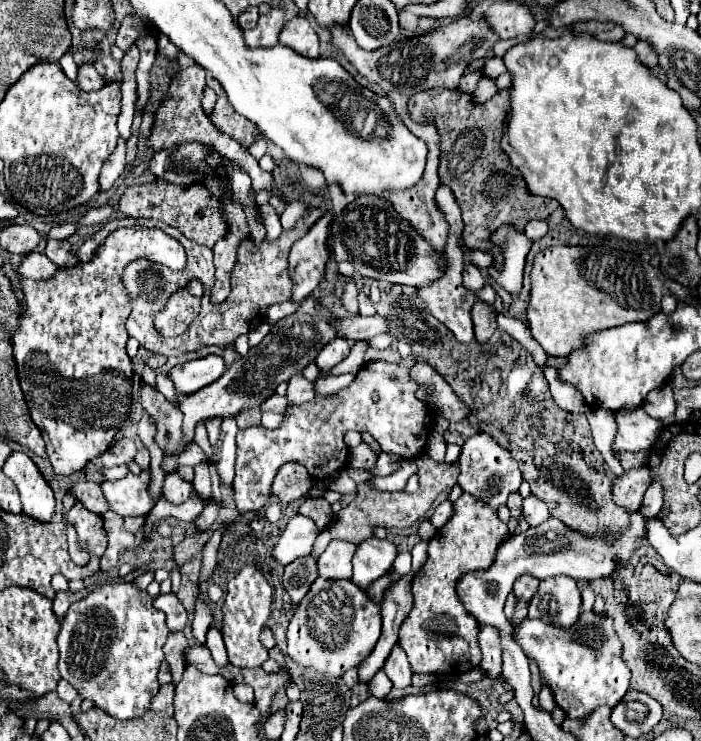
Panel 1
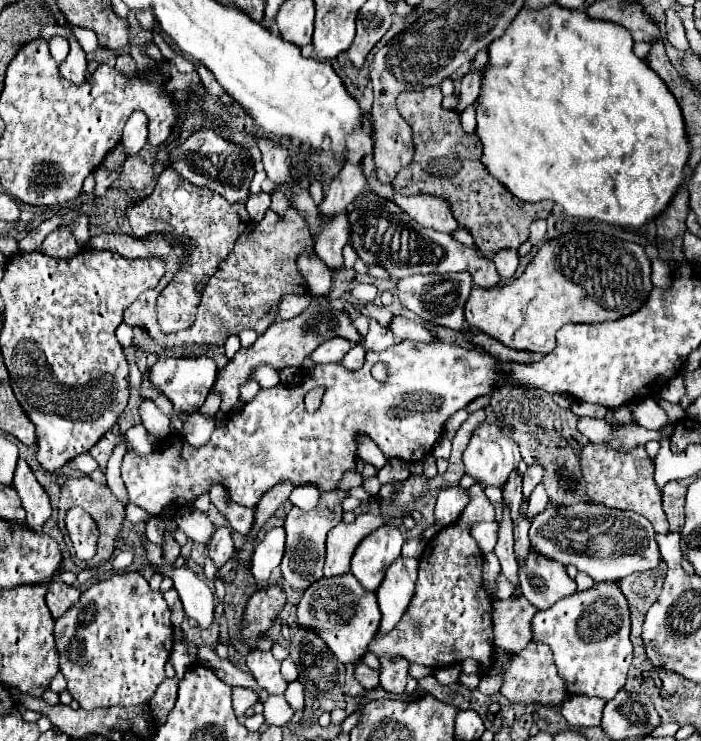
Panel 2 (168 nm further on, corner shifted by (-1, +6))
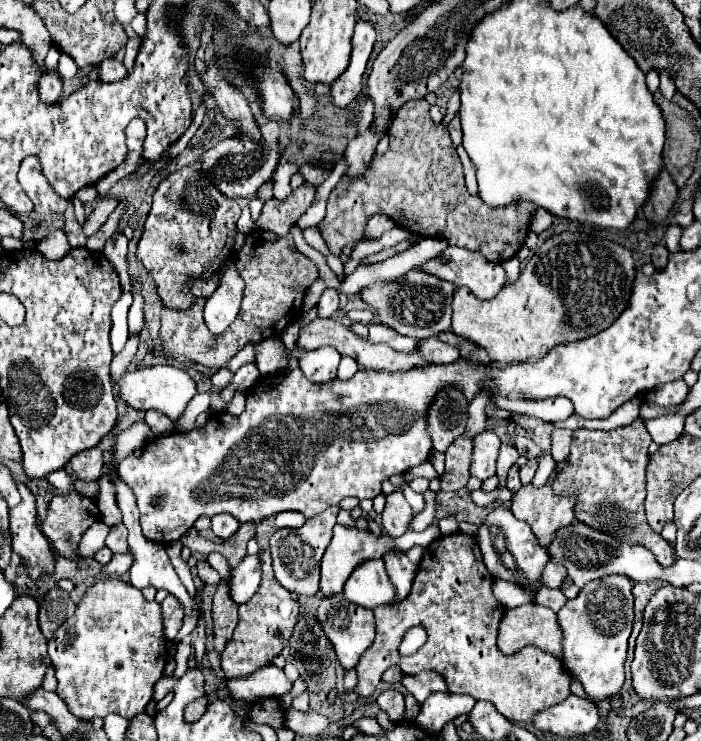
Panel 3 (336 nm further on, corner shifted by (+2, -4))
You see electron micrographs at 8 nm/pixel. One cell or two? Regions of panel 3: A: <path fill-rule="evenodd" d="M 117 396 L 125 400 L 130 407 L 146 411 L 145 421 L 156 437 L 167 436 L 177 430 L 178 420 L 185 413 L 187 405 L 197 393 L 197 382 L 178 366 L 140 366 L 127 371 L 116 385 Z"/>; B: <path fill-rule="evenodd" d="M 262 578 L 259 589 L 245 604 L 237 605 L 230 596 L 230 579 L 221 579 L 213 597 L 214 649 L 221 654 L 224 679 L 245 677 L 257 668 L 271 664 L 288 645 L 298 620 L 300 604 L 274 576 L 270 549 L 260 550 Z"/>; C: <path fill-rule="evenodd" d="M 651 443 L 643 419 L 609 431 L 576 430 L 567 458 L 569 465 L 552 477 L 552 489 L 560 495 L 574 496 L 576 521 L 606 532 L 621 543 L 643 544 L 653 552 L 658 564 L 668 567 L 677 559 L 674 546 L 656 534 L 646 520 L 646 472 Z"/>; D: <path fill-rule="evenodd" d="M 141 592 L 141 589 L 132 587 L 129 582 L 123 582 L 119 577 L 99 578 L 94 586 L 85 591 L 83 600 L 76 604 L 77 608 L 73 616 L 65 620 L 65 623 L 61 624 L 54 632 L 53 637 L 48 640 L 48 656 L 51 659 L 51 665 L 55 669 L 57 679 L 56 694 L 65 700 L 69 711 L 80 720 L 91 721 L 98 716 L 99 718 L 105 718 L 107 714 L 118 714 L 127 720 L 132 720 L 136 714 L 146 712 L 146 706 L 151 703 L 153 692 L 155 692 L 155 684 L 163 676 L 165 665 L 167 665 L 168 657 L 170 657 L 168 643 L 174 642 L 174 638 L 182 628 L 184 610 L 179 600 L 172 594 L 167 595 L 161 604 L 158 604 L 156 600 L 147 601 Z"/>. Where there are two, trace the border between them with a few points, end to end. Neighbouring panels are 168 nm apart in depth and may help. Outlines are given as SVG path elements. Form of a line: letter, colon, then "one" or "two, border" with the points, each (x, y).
A: two, border (146, 411), (157, 409), (176, 426)
B: two, border (239, 605), (236, 625), (220, 653)
C: one
D: two, border (160, 604), (163, 633), (168, 642)

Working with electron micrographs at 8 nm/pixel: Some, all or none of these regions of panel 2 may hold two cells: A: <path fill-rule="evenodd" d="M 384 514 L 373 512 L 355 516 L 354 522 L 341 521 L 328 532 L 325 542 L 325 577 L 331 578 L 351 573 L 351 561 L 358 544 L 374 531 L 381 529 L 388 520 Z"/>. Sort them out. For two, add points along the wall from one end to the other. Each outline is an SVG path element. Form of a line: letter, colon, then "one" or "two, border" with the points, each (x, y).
A: one

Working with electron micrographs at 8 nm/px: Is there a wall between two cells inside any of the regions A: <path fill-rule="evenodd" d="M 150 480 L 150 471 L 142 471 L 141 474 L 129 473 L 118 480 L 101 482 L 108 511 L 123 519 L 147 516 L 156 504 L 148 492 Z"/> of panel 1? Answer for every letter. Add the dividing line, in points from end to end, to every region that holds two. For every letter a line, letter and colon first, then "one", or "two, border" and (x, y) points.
A: one

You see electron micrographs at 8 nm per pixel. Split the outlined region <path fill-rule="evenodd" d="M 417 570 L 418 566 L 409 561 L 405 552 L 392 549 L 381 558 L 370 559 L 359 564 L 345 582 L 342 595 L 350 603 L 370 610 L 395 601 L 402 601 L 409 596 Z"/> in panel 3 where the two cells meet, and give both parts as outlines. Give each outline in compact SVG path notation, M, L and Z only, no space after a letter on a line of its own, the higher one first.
M399 549L388 551L382 558L391 585L396 592L395 601L405 600L409 596L418 566L409 561L405 552Z
M383 558L370 559L359 564L345 582L342 595L350 603L370 610L394 603L396 592Z

